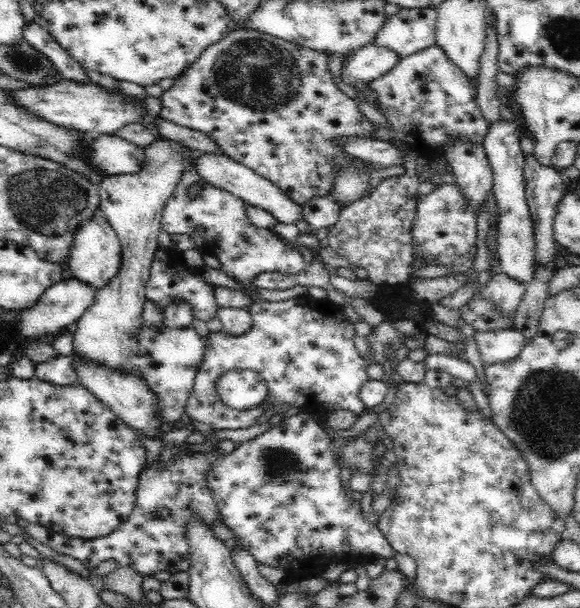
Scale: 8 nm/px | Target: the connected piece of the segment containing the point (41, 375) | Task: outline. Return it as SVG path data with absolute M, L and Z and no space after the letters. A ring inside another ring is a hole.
M55 355L53 358L35 363L34 376L53 385L78 385L73 369L73 357Z

